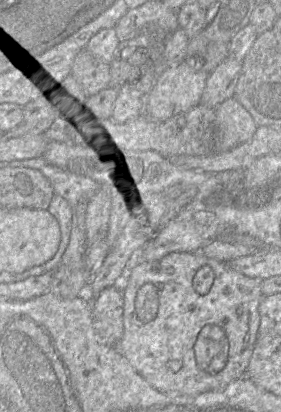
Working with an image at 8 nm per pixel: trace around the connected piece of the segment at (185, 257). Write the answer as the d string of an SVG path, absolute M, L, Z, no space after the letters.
M201 251L172 252L155 262L141 262L129 271L126 286L123 289L124 333L117 348L128 359L133 368L155 389L162 393L174 395L197 395L207 391L216 391L225 388L232 381L246 375L246 370L257 340L260 314L259 304L263 293L261 281L263 279L248 277L235 269L228 262L209 258Z

